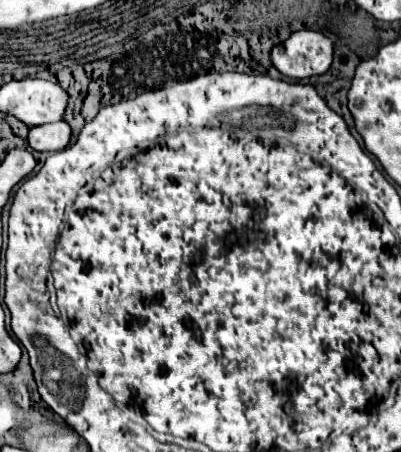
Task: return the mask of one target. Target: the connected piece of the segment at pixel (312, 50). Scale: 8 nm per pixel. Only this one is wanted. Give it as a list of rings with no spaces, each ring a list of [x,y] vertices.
[[[320,31],[292,33],[270,53],[274,67],[294,79],[308,79],[330,69],[334,59],[332,41]]]

